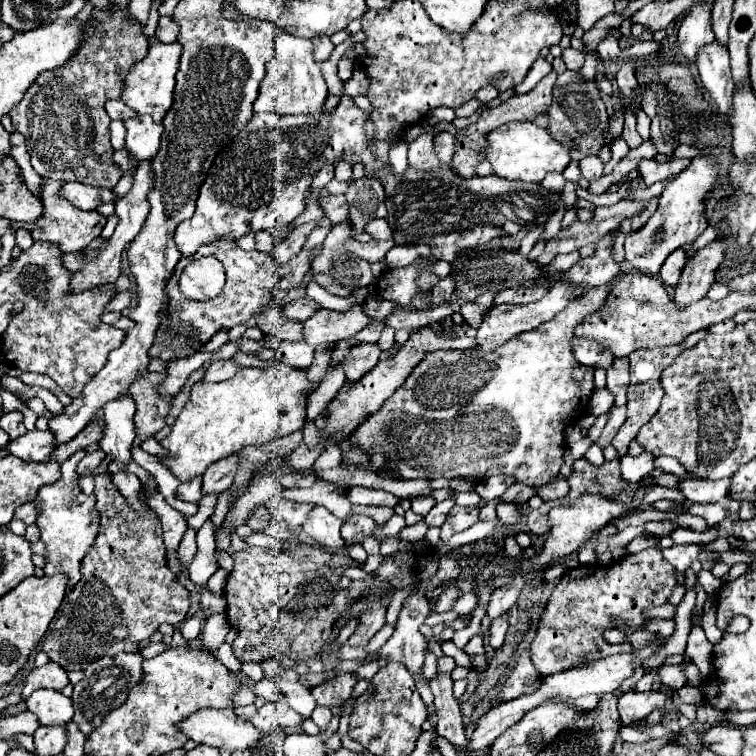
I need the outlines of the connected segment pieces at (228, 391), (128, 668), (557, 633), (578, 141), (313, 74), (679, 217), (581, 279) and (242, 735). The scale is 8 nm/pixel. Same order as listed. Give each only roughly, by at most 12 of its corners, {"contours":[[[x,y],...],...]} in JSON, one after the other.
{"contours":[[[281,360],[197,382],[161,440],[179,482],[301,430],[315,382]],[[121,652],[91,664],[73,688],[83,734],[127,700],[143,658]],[[659,546],[571,568],[531,644],[545,678],[607,654],[667,602]],[[565,70],[549,132],[573,160],[597,156],[609,114],[595,80]],[[277,26],[255,114],[319,116],[313,42]],[[713,156],[671,180],[625,260],[657,274],[707,228],[719,182]],[[617,232],[603,236],[591,258],[563,278],[601,286],[621,268],[613,260]],[[201,708],[179,724],[189,740],[245,750],[263,732],[229,708]]]}

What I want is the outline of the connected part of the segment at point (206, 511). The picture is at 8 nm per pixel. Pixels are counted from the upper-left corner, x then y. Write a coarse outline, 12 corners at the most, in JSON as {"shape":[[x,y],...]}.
{"shape":[[219,494],[203,496],[199,512],[187,518],[193,530],[199,530],[213,514]]}

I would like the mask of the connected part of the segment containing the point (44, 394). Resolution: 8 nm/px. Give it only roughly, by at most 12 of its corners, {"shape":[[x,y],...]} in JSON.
{"shape":[[45,388],[39,398],[53,416],[63,412],[63,404]]}

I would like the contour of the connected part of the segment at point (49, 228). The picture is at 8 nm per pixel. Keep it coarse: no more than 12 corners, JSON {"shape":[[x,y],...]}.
{"shape":[[43,180],[45,212],[33,240],[83,250],[105,218],[59,198],[63,182]]}

